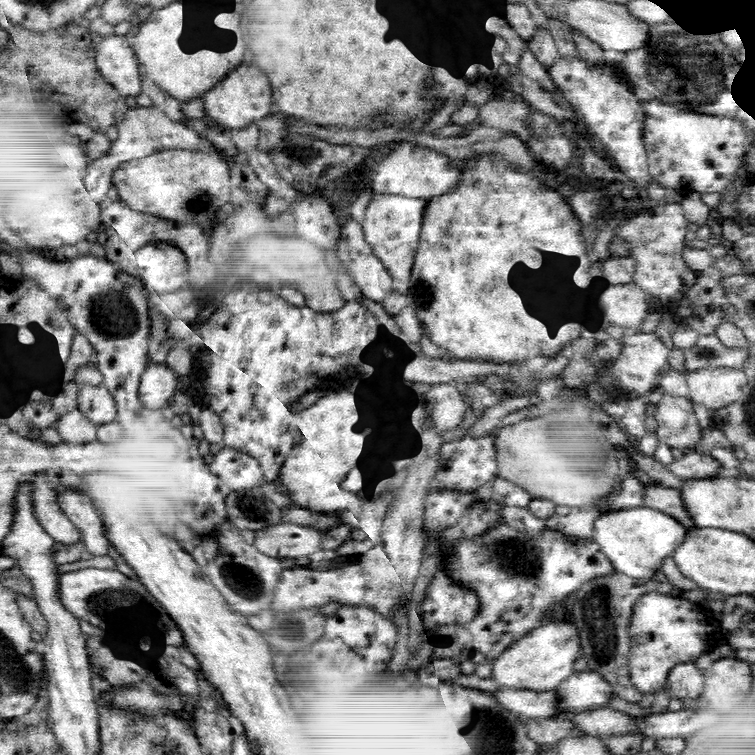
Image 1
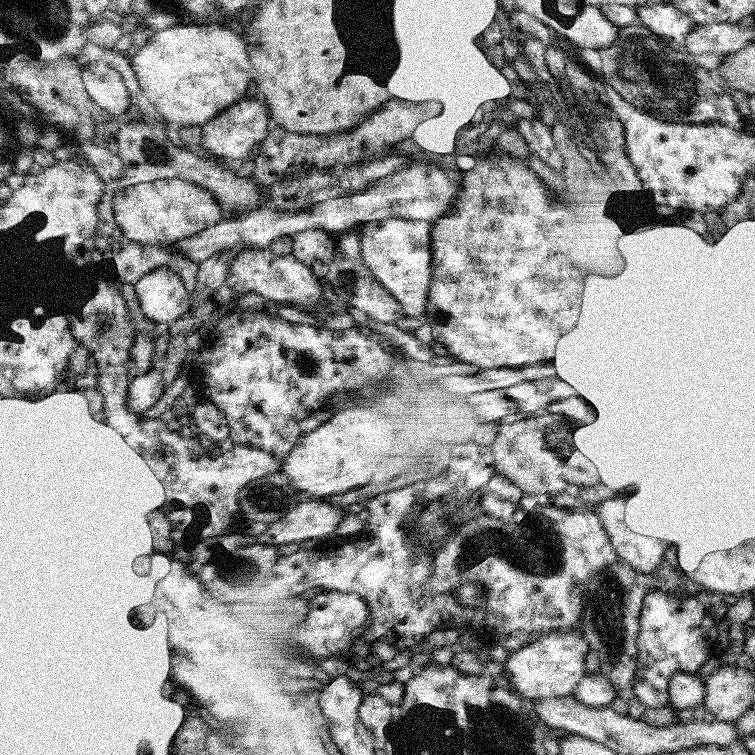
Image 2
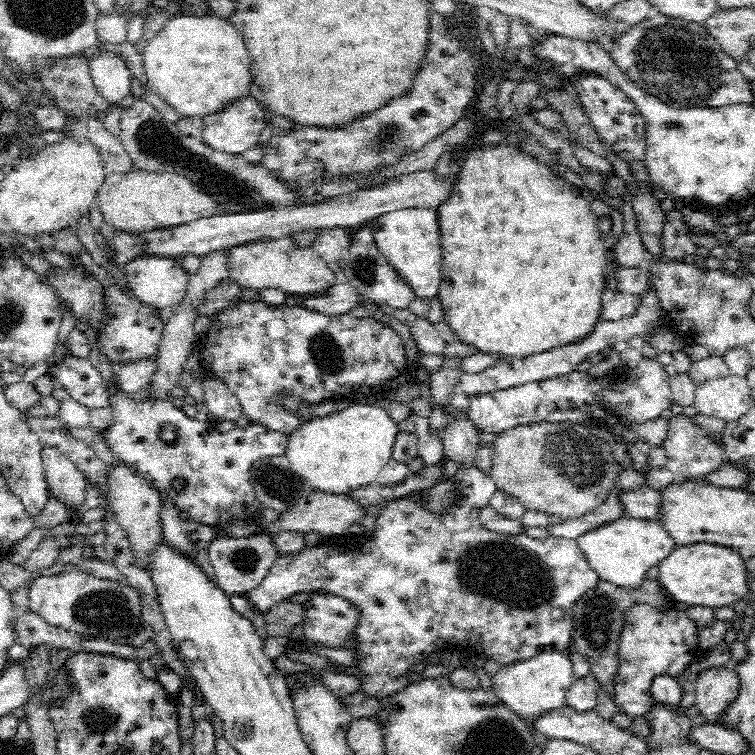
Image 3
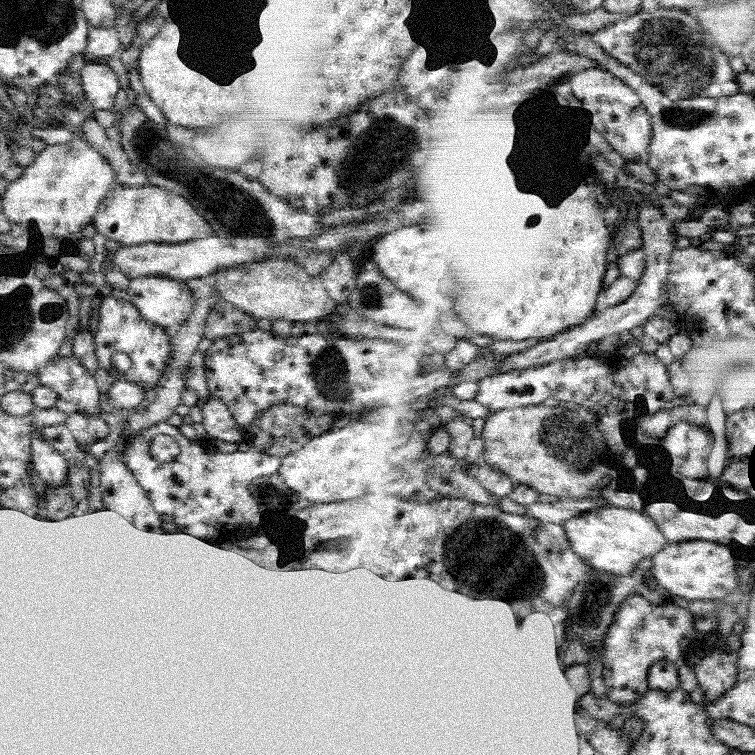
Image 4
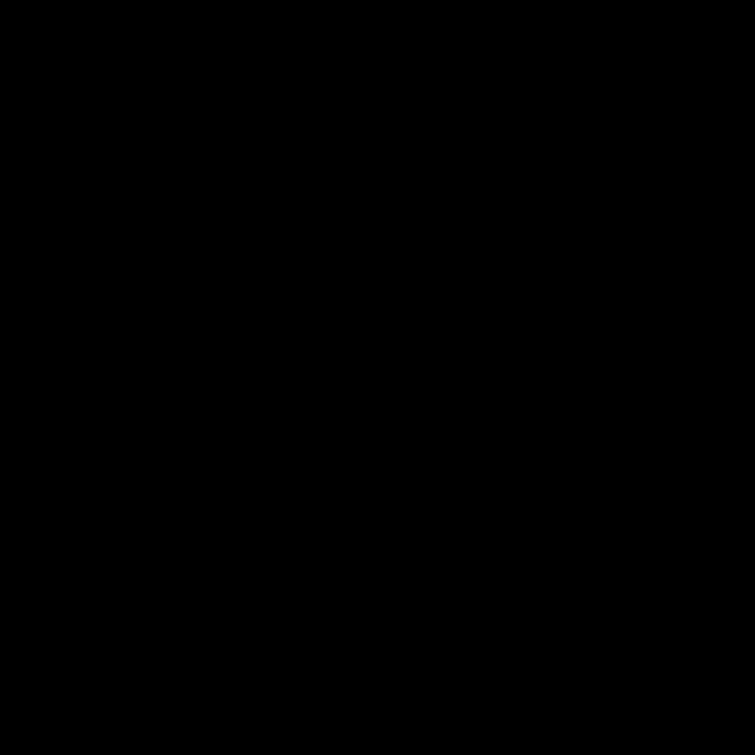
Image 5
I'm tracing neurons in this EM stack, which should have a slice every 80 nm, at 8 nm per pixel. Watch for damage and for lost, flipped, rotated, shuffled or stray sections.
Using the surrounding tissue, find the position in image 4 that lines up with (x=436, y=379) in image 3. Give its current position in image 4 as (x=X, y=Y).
(x=440, y=370)

